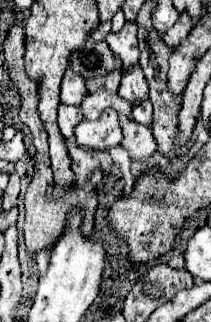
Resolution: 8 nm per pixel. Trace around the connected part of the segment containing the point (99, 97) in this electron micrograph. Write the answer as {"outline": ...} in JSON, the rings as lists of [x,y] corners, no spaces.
{"outline":[[[97,89],[93,93],[87,93],[87,97],[83,99],[83,115],[91,121],[99,119],[103,109],[113,107],[117,113],[125,113],[127,117],[131,117],[131,103],[123,101],[123,97],[119,97],[117,93],[107,93],[107,89]]]}

